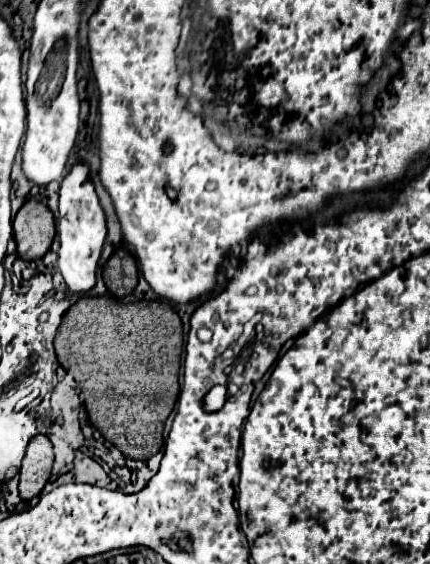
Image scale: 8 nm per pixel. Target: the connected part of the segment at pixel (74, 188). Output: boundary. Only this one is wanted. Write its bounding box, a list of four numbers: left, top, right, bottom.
[57,165,107,295]

